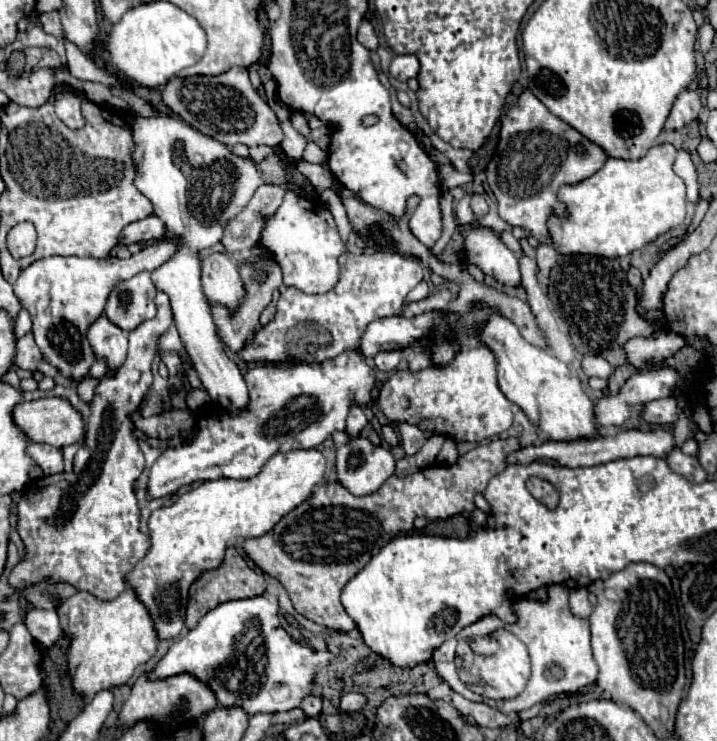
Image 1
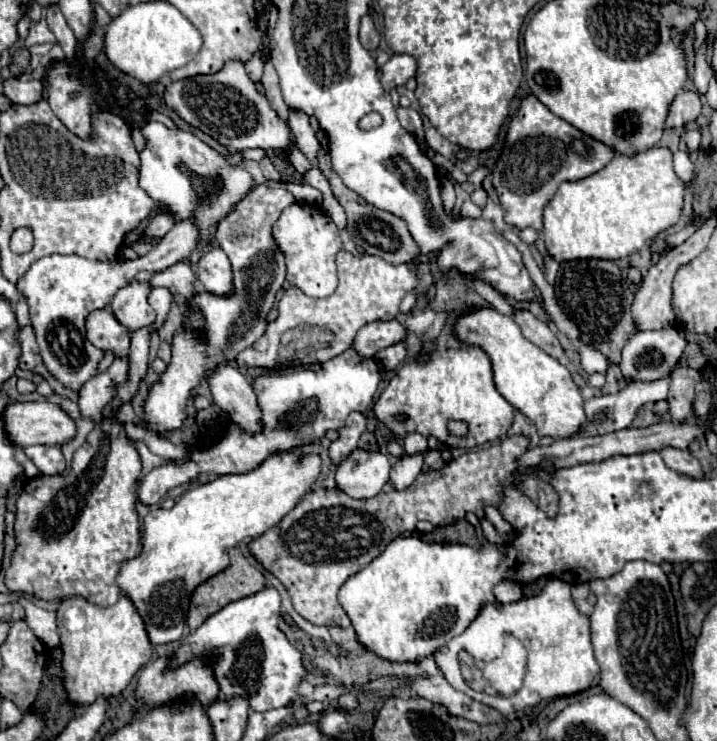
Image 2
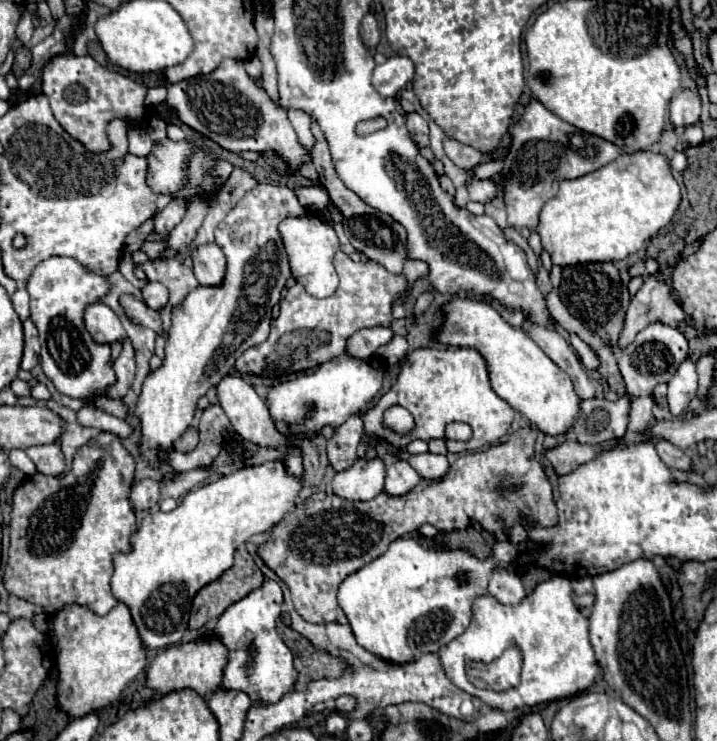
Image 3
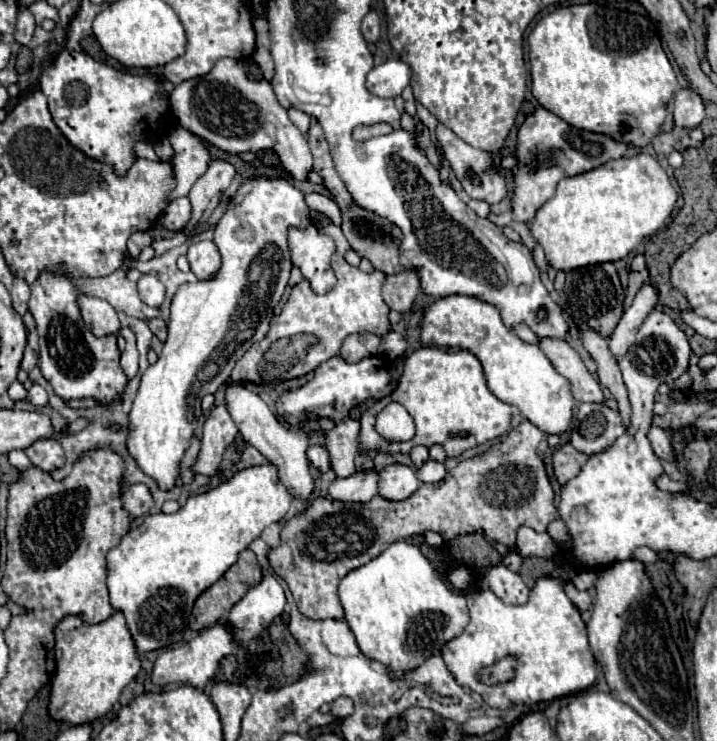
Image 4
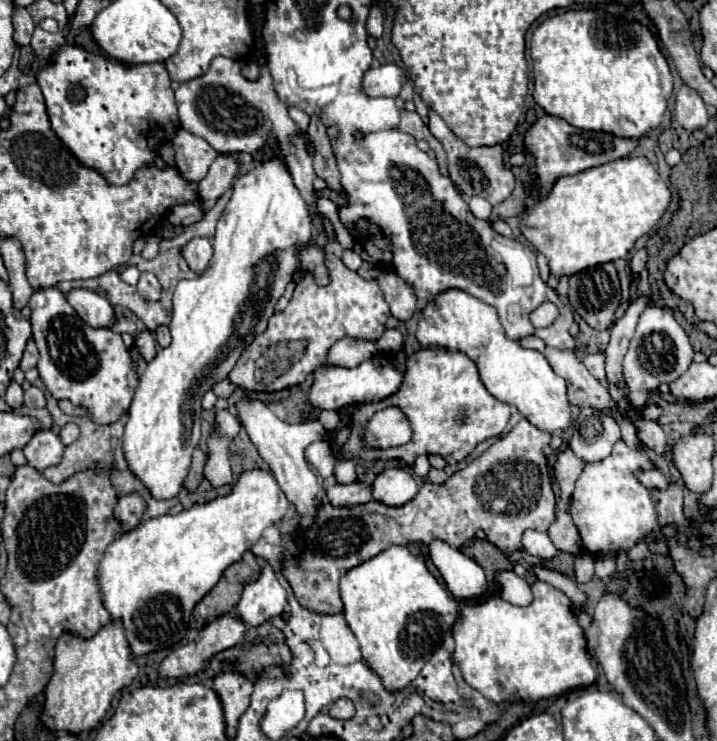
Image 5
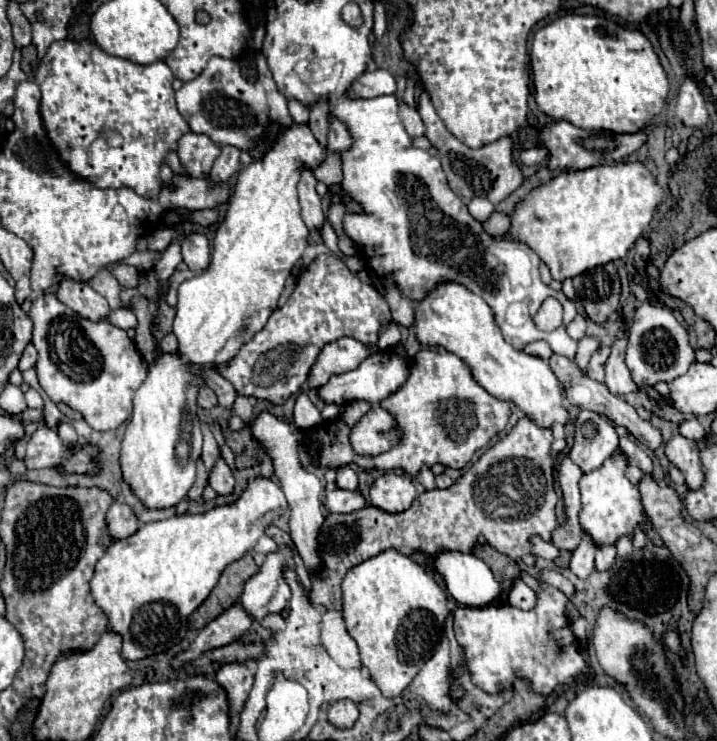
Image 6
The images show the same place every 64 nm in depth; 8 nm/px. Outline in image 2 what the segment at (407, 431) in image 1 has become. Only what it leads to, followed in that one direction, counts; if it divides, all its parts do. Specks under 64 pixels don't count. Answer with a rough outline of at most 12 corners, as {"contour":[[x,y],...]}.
{"contour":[[418,432],[406,434],[406,454],[422,452],[428,446]]}

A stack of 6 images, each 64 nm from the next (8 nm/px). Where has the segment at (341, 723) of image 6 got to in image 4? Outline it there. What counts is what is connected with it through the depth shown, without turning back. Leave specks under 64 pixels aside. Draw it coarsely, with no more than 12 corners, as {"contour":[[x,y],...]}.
{"contour":[[336,698],[332,714],[346,718],[354,712],[350,698]]}

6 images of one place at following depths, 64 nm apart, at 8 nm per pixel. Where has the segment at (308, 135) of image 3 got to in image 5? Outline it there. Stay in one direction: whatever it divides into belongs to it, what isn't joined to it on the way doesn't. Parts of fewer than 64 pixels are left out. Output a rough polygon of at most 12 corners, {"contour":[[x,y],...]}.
{"contour":[[290,108],[290,118],[306,132],[310,116],[302,110]]}

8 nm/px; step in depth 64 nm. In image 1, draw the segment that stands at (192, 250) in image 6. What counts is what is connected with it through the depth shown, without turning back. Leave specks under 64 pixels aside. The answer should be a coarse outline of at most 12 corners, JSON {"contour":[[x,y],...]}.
{"contour":[[226,254],[202,260],[210,306],[232,314],[246,296],[238,264]]}

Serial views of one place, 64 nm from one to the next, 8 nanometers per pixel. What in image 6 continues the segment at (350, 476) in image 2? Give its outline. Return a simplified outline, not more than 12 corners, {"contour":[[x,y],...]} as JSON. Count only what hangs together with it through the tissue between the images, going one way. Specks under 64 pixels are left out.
{"contour":[[336,488],[326,494],[326,510],[354,512],[366,506],[360,490]]}

